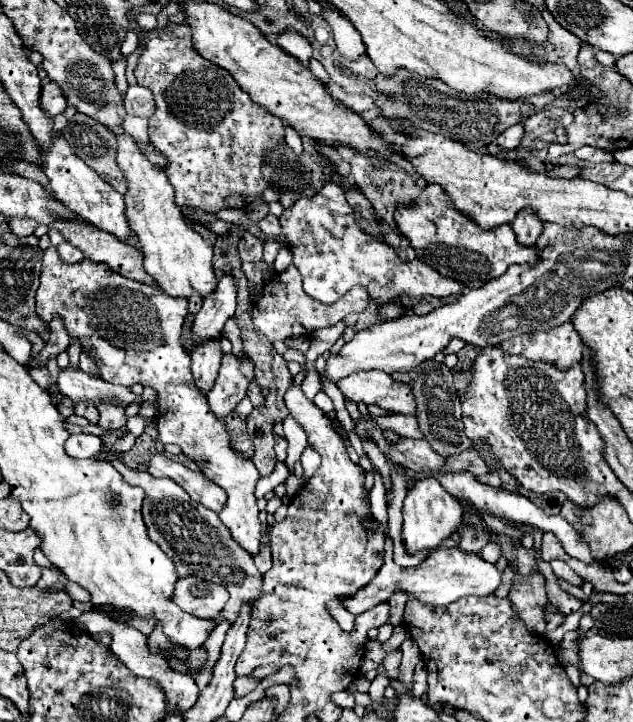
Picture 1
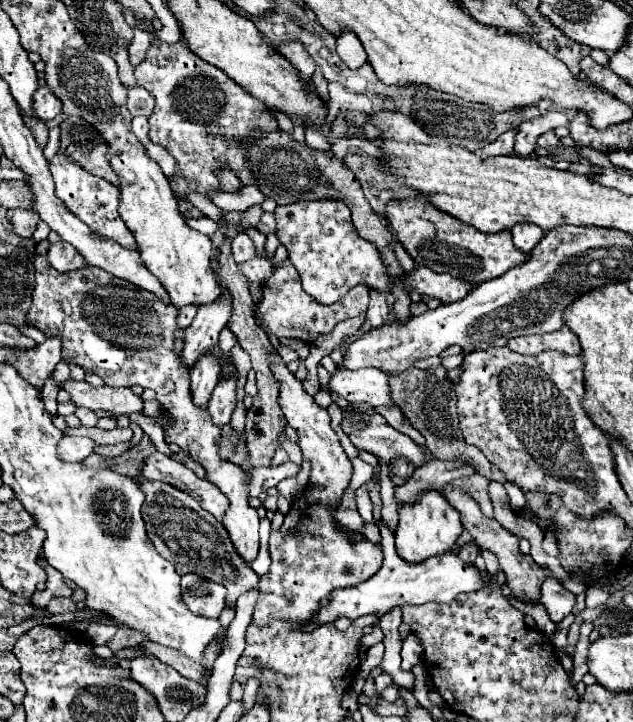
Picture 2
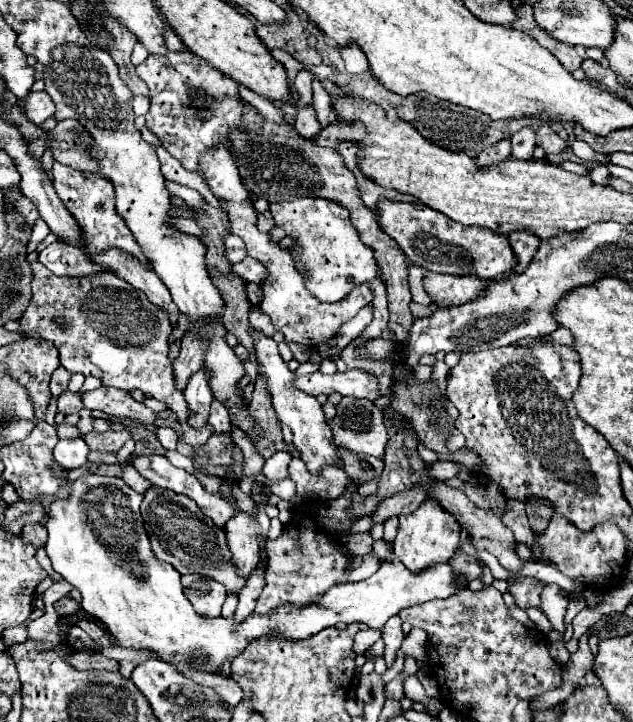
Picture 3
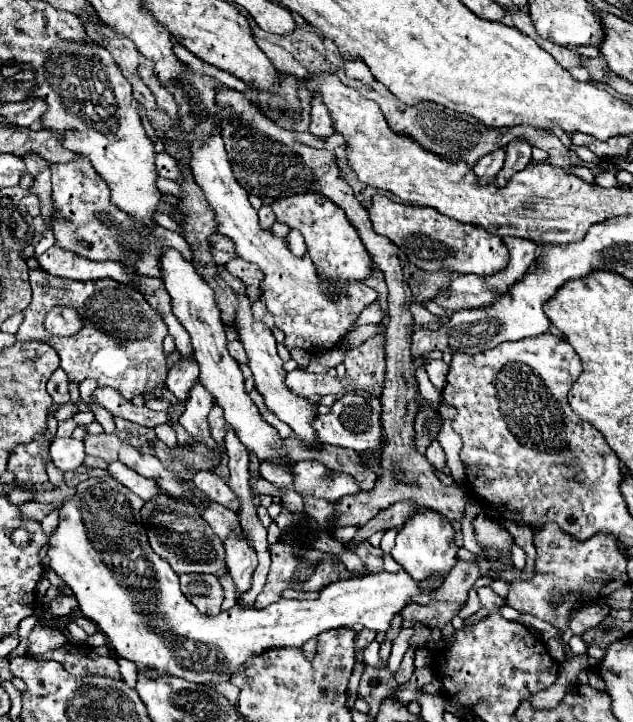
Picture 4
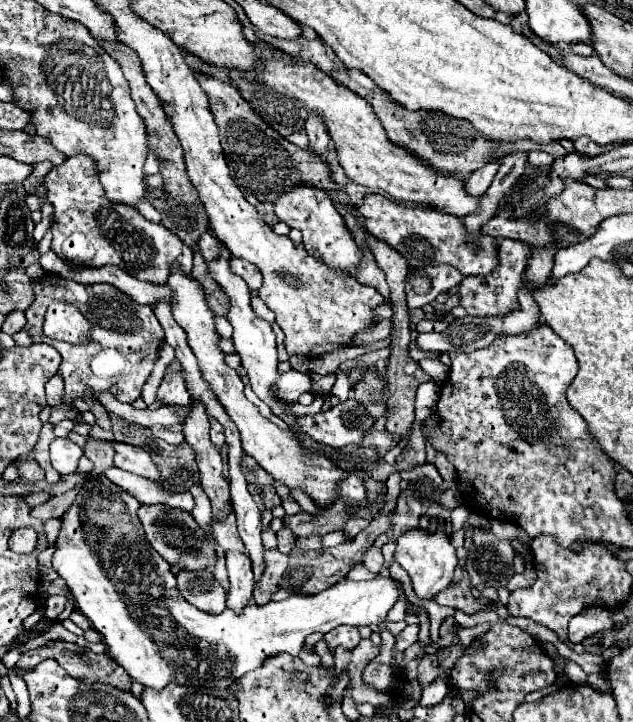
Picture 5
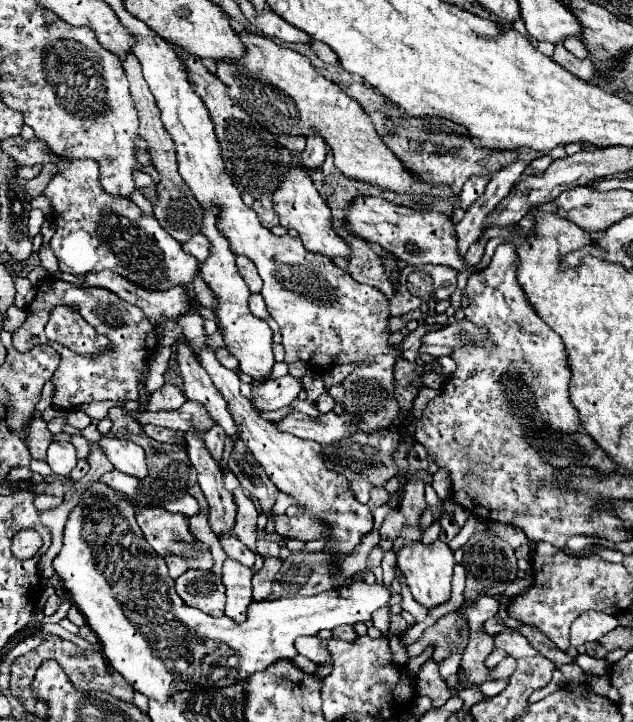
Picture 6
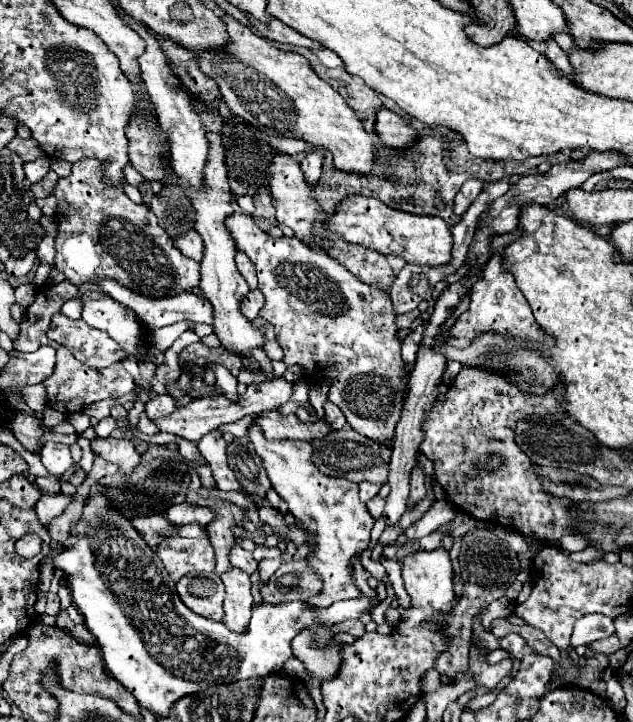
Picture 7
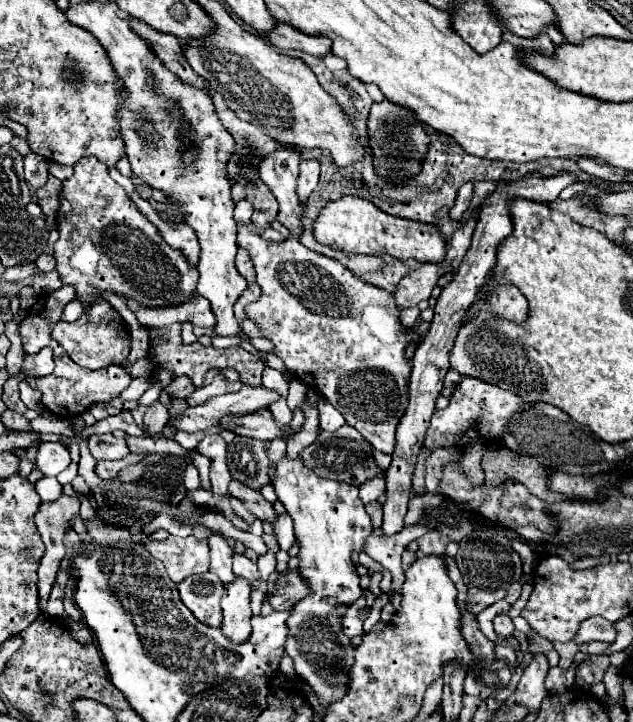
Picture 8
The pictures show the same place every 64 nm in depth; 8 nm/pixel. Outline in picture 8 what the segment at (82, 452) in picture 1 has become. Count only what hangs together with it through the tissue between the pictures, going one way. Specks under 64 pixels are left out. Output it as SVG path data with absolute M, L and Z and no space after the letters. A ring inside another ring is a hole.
M42 442L36 452L36 468L44 476L58 476L70 464L70 454L60 442Z

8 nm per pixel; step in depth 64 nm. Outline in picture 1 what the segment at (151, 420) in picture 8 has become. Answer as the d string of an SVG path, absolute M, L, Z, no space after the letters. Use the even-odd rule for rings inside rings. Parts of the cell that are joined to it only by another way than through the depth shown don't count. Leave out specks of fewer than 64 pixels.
M224 274L218 280L214 294L204 298L200 312L192 322L192 348L208 340L216 340L222 334L222 328L236 310L236 280Z

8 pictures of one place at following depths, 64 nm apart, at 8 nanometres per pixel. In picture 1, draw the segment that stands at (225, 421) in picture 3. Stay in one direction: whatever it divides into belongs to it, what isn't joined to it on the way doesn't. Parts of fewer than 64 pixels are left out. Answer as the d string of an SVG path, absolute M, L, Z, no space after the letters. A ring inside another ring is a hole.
M232 354L222 356L220 374L214 388L208 392L208 406L214 416L226 418L234 412L238 402L246 396L248 382L254 378L254 364L250 358L238 360Z

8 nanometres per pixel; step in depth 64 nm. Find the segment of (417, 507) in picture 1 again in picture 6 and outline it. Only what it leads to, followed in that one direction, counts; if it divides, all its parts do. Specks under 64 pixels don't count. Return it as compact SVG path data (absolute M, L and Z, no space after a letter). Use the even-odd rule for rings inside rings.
M436 540L430 546L414 542L398 552L398 568L406 576L406 584L418 604L424 608L434 608L450 600L450 584L452 584L452 568L454 568L454 554L442 540Z

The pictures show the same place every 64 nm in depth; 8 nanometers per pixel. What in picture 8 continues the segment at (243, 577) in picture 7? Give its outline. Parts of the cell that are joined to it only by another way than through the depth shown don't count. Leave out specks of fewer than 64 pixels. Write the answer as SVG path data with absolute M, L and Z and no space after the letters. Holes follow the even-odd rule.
M236 578L232 584L226 586L222 596L222 610L224 622L222 632L234 644L244 644L248 640L252 626L250 626L250 584L244 578Z

